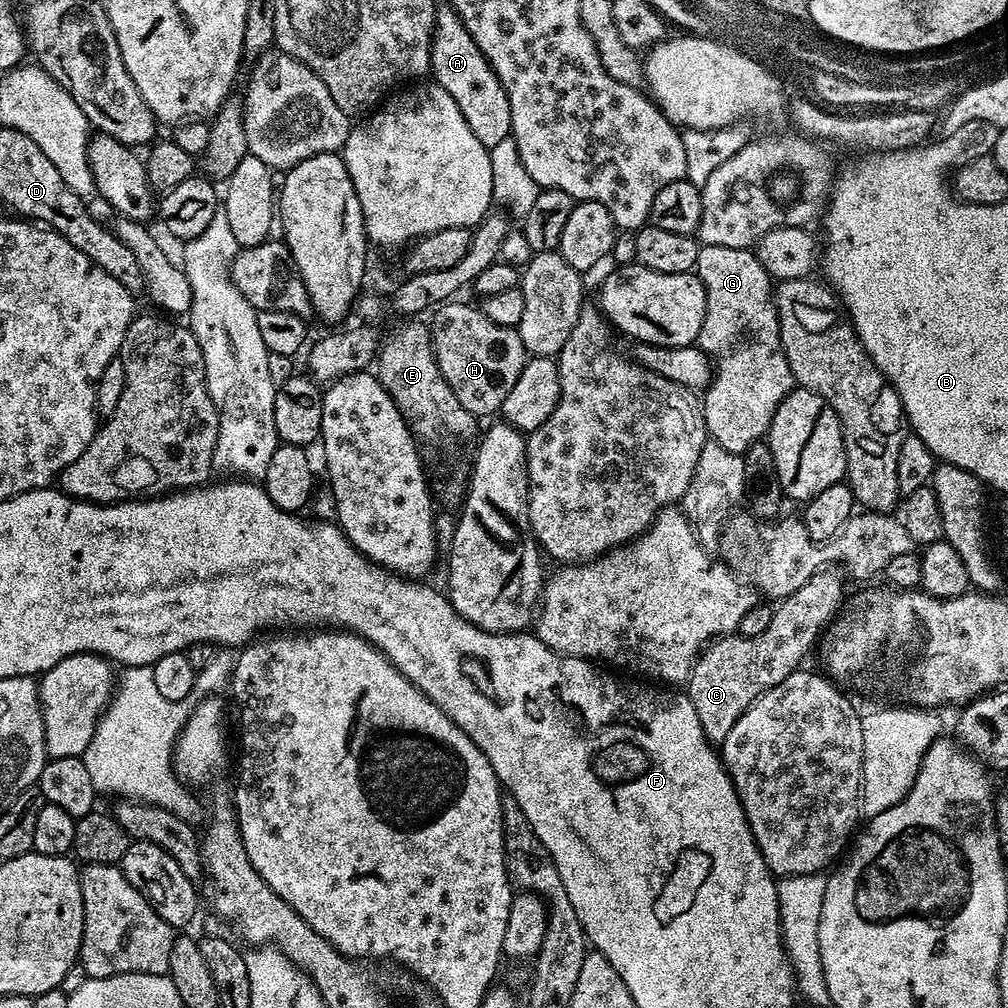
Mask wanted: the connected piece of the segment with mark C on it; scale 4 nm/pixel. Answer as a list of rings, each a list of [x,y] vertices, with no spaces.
[[[835,567],[821,568],[820,571],[813,574],[810,582],[806,582],[806,586],[794,590],[794,594],[783,597],[775,605],[770,626],[766,626],[766,631],[762,634],[754,634],[754,638],[746,638],[739,634],[725,634],[711,641],[701,651],[699,658],[696,659],[696,665],[692,668],[692,673],[688,675],[686,695],[690,698],[690,702],[694,702],[694,711],[698,714],[698,722],[702,722],[702,730],[706,734],[709,744],[723,745],[726,734],[730,734],[730,730],[734,730],[734,722],[738,722],[744,712],[764,692],[793,676],[799,669],[796,667],[807,658],[812,643],[816,639],[819,641],[825,629],[833,623],[845,600],[844,584],[840,581],[839,574],[832,568]]]

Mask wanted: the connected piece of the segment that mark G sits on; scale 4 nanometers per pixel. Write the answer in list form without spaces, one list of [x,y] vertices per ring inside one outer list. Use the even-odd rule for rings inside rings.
[[[703,245],[694,274],[706,290],[706,318],[702,318],[698,347],[708,355],[712,366],[712,381],[702,392],[704,426],[708,429],[711,443],[743,454],[751,444],[767,437],[774,410],[778,410],[782,398],[786,398],[794,387],[792,371],[780,341],[774,281],[762,262],[758,262],[755,251],[734,246]]]

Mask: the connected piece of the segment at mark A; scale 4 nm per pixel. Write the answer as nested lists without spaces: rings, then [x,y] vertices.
[[[440,6],[436,10],[436,21],[434,22],[434,30],[432,31],[432,66],[430,76],[435,83],[442,86],[442,90],[446,90],[446,94],[450,94],[450,98],[454,98],[454,102],[458,102],[458,110],[462,110],[462,118],[466,118],[466,126],[470,126],[470,131],[474,133],[474,138],[478,138],[478,142],[482,142],[484,148],[491,150],[494,146],[498,146],[498,142],[511,137],[510,98],[506,98],[506,90],[502,90],[502,82],[498,82],[498,78],[494,74],[490,62],[482,54],[482,50],[478,50],[478,42],[474,42],[474,38],[470,38],[470,30],[466,30],[466,26],[462,26],[462,18],[458,18],[458,14],[450,6]]]

